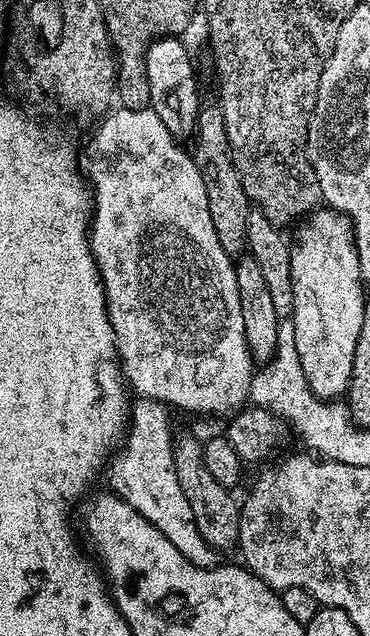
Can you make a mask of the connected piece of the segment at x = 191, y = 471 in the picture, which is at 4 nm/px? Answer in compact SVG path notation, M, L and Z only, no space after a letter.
M184 434L175 439L172 447L172 459L174 460L174 472L178 476L178 484L182 484L182 496L190 504L190 512L196 521L196 529L200 531L202 540L208 542L209 547L217 552L223 552L237 545L240 537L240 506L231 498L229 487L223 486L207 471L204 463L204 442L196 439L192 434Z

